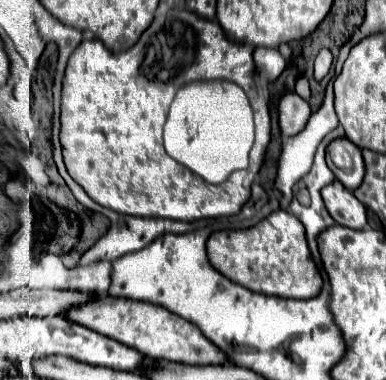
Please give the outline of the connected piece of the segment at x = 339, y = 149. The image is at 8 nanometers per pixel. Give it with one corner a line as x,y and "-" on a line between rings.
335,139
327,147
327,165
335,171
335,177
349,189
355,191
365,177
365,163
361,149
349,139

